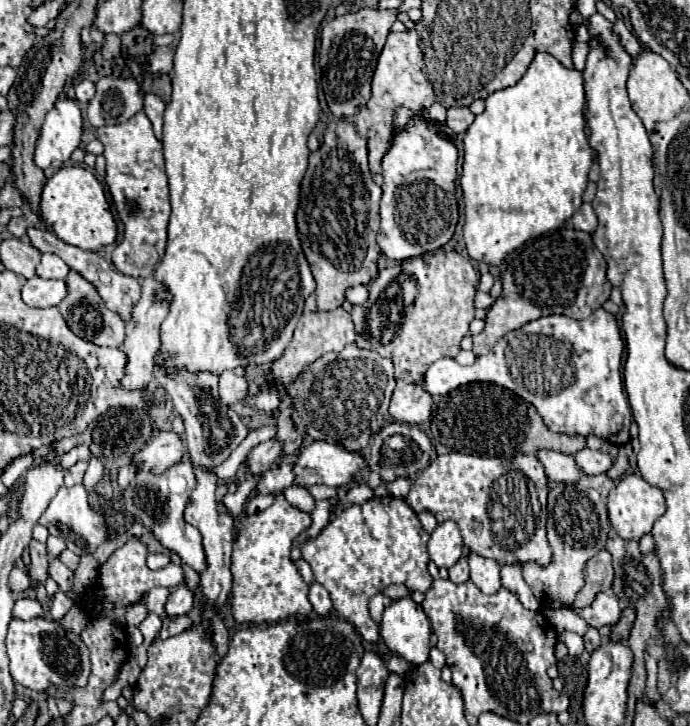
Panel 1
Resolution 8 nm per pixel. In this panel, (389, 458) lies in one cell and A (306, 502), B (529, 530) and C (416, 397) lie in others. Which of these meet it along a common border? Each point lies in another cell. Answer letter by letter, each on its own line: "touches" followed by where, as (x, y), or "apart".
A: apart
B: touches (425, 468)
C: touches (407, 424)

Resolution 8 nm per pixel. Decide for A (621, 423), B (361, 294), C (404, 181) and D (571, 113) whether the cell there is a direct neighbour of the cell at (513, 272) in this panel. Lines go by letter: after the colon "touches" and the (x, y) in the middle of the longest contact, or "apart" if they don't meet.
A: touches (539, 318)
B: apart
C: apart
D: touches (532, 239)

